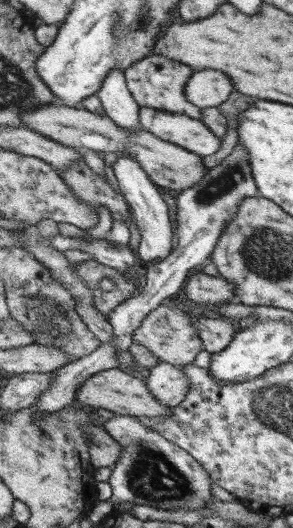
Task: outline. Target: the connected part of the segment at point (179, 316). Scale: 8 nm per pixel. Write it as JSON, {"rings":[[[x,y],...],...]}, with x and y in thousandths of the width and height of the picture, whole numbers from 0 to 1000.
{"rings":[[[549,576],[505,595],[488,614],[464,625],[454,648],[502,655],[553,686],[601,693],[638,693],[669,682],[669,674],[700,663],[693,642],[679,634],[676,606],[648,602],[635,591],[587,580]]]}

